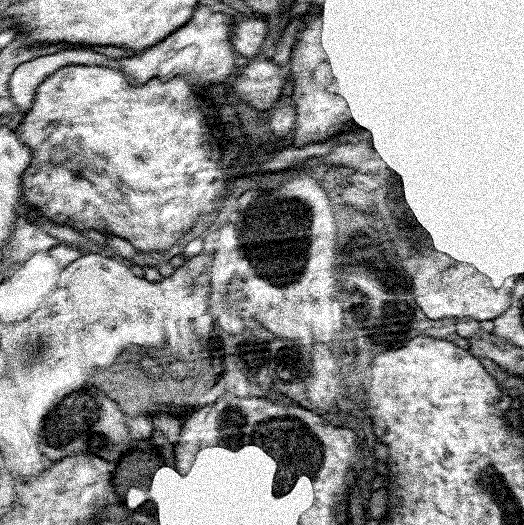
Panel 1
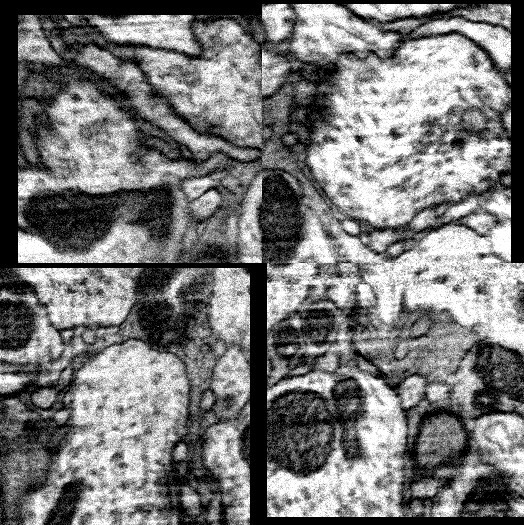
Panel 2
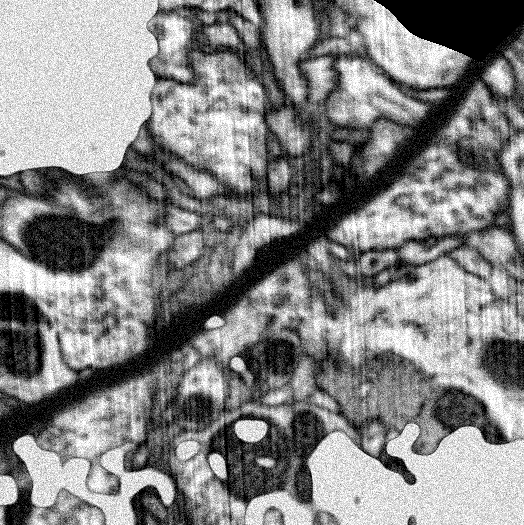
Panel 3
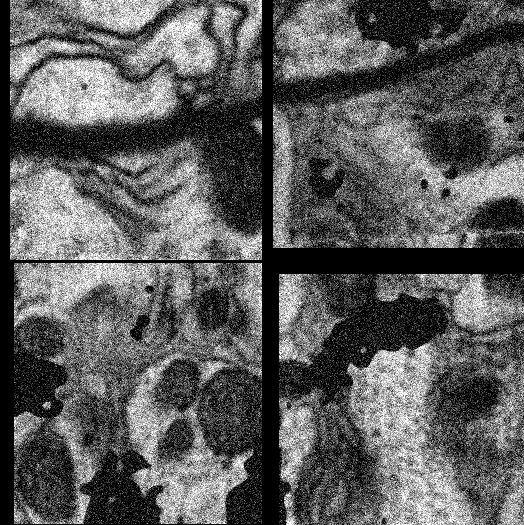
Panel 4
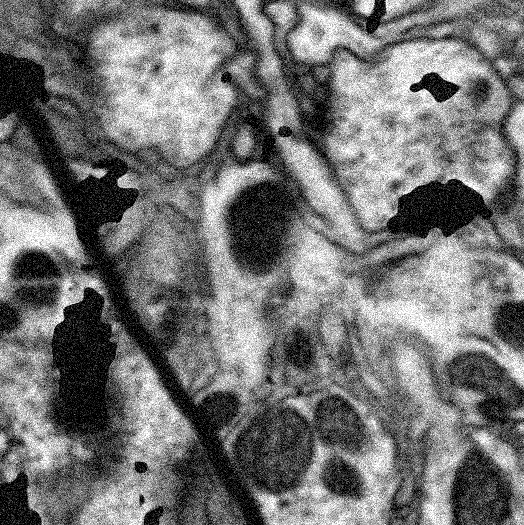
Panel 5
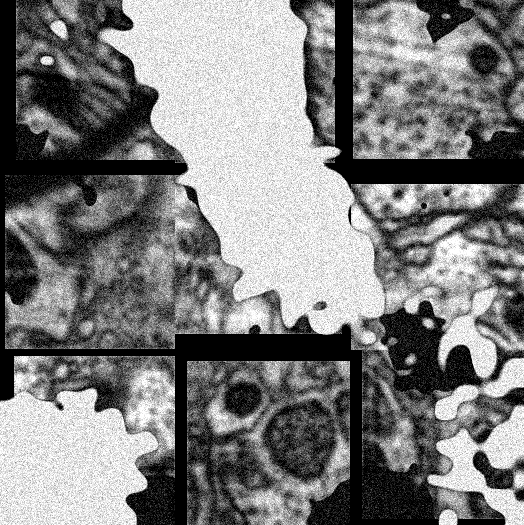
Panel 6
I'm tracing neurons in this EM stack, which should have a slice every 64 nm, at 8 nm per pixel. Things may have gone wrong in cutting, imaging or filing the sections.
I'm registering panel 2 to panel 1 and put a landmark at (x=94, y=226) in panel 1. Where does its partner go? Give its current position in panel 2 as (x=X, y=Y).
(x=446, y=196)

